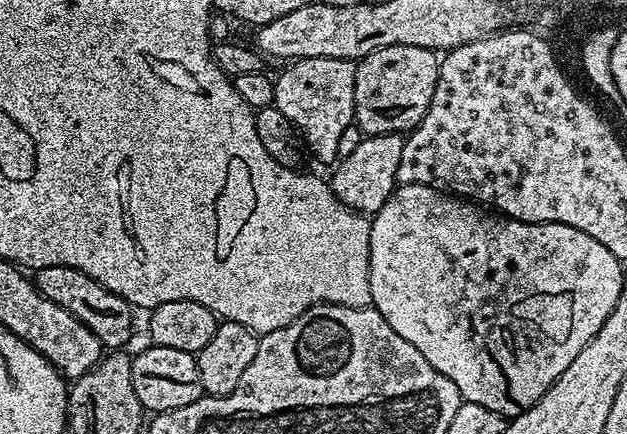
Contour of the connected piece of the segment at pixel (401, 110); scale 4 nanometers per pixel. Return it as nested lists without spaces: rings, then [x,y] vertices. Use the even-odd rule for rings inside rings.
[[[395,44],[375,48],[356,64],[354,74],[354,124],[364,136],[381,136],[399,132],[407,134],[417,128],[434,98],[440,60],[437,53],[422,46]]]

